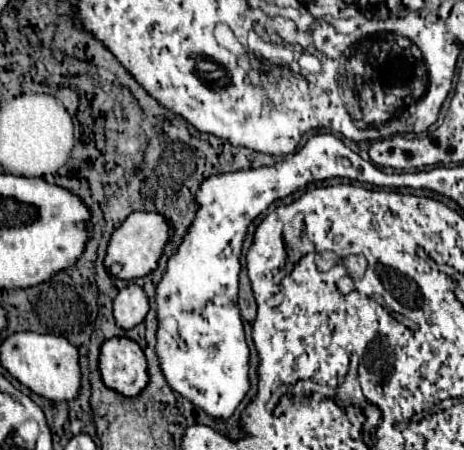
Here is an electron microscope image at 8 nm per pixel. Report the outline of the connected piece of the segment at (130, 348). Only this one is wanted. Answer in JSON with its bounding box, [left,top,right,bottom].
[99,336,149,396]

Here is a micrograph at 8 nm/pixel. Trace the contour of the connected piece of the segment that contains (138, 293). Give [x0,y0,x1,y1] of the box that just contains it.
[113,284,149,330]

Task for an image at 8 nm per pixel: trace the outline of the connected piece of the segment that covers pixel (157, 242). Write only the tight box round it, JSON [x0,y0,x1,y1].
[105,212,171,280]

